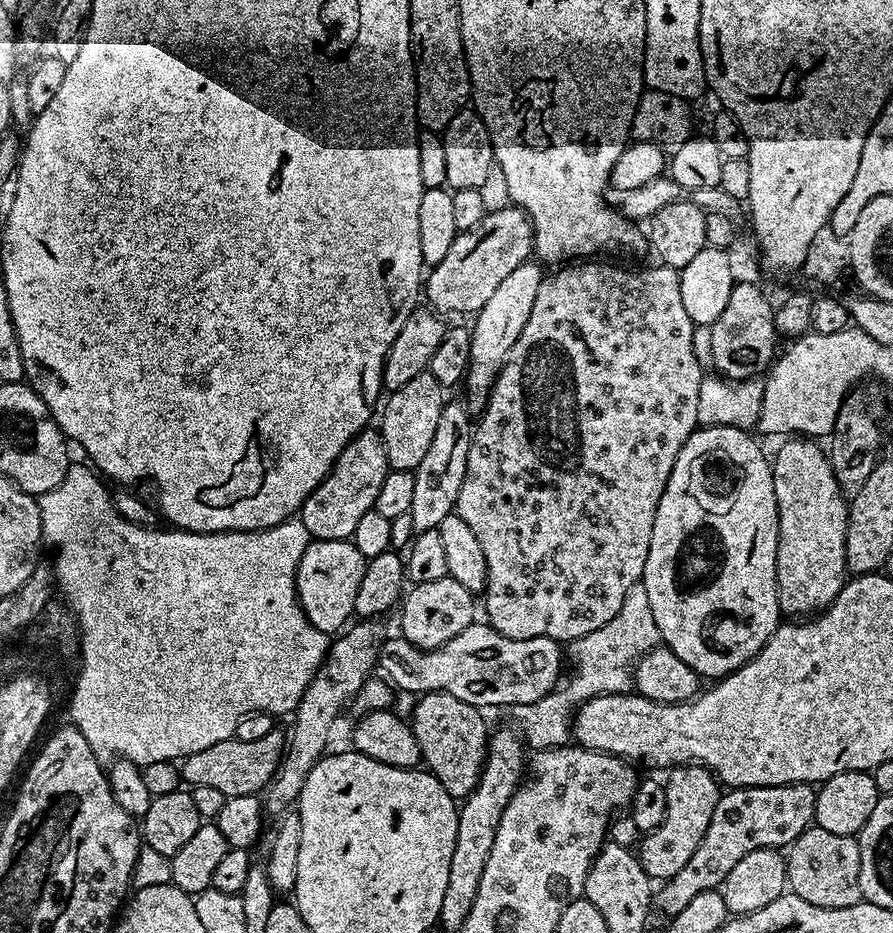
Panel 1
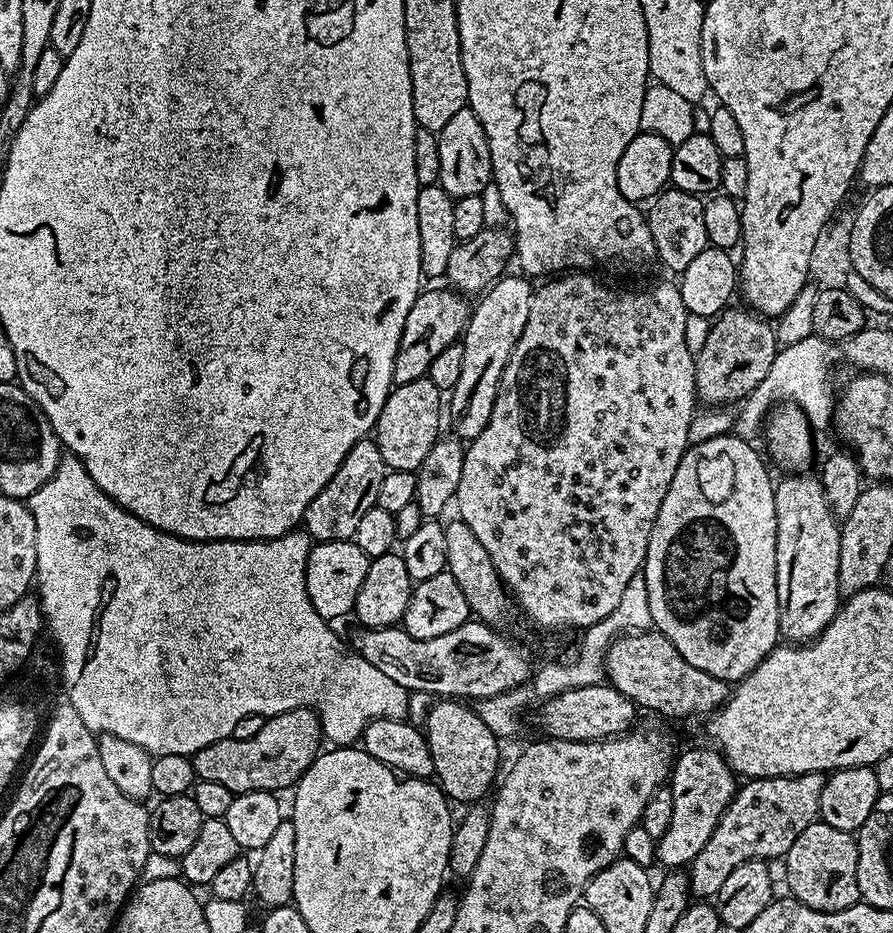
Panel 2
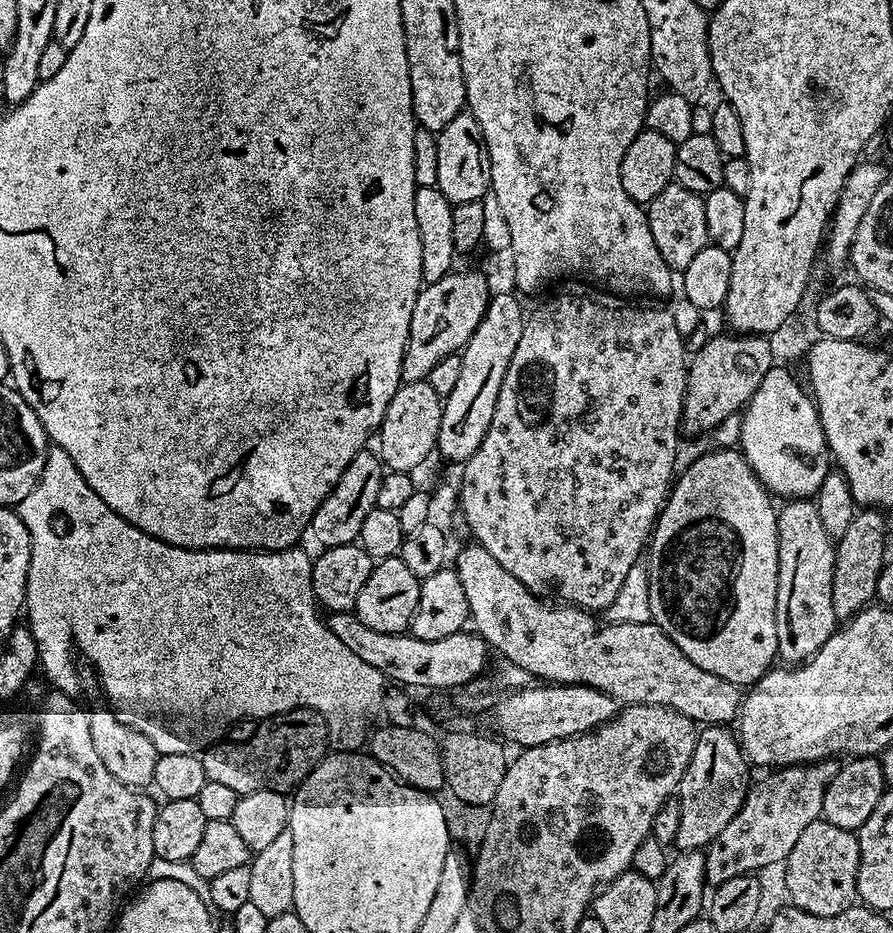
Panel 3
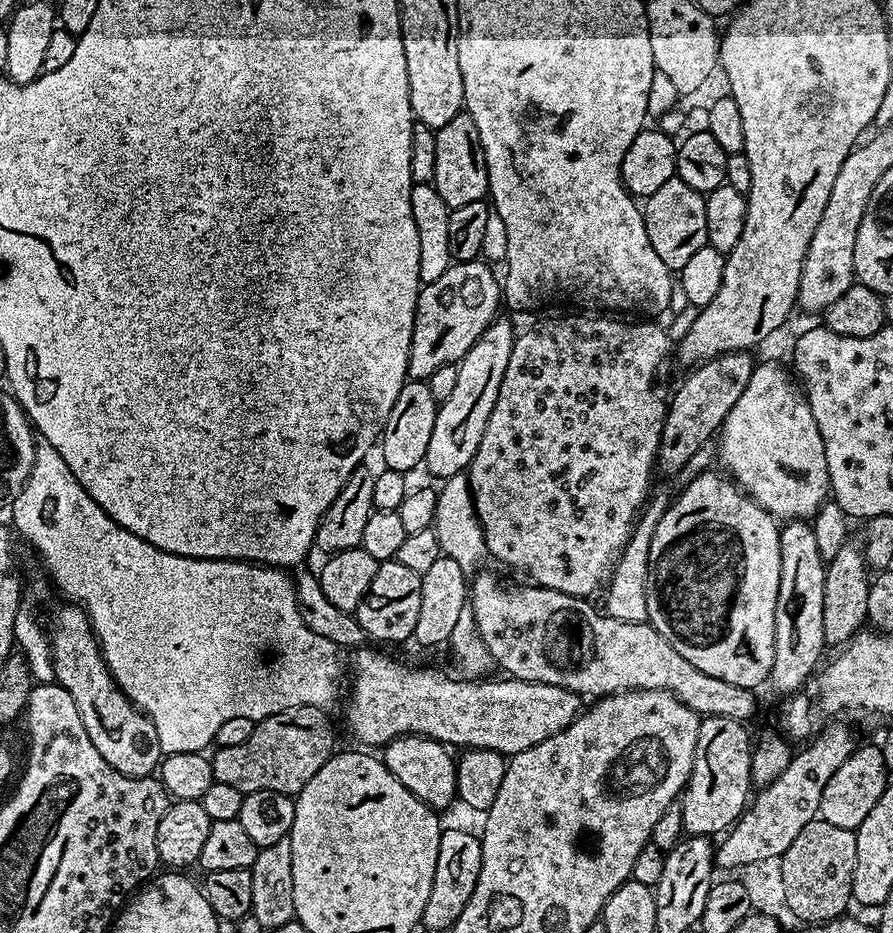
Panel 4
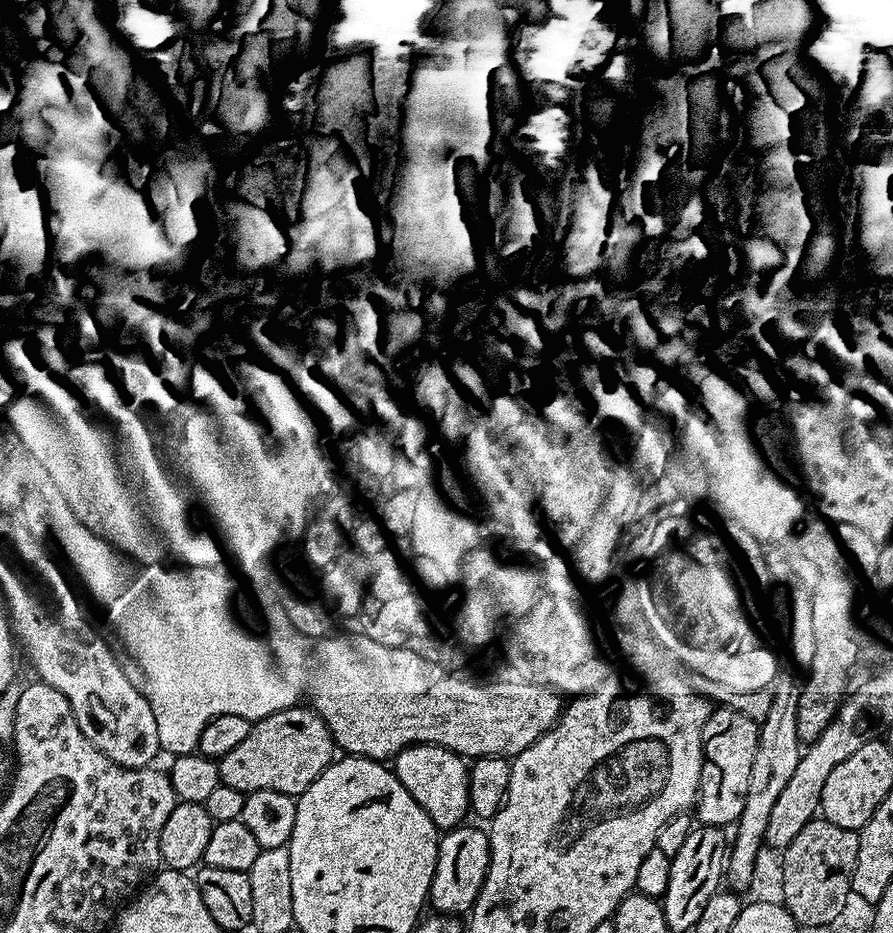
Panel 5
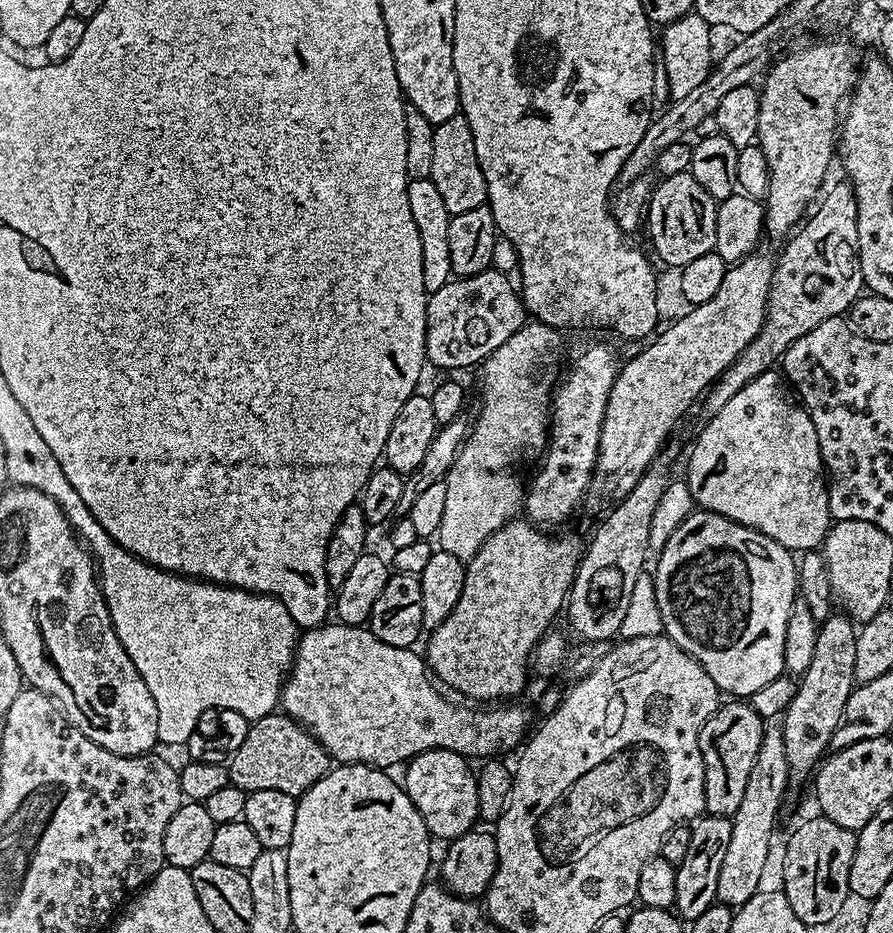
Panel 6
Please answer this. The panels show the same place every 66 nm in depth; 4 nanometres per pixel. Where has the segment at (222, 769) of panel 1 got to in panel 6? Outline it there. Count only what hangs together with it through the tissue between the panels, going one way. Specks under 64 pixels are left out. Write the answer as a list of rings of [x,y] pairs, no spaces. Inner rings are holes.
[[[273,714],[251,721],[246,738],[242,738],[242,746],[234,750],[234,754],[226,761],[228,782],[243,792],[258,790],[282,790],[282,794],[290,794],[297,798],[304,795],[314,782],[318,782],[333,767],[334,761],[307,728],[296,723],[290,716]]]

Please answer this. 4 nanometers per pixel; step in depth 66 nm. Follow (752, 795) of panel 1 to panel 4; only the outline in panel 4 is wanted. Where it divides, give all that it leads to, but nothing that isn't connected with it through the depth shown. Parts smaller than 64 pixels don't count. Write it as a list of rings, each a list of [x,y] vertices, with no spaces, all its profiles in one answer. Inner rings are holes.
[[[832,724],[818,736],[819,734],[805,743],[801,752],[799,749],[793,755],[790,766],[772,784],[755,793],[745,812],[721,839],[725,840],[718,844],[717,869],[743,870],[758,859],[781,858],[793,845],[794,838],[805,829],[806,824],[819,817],[822,790],[826,790],[826,782],[834,778],[842,762],[846,762],[846,758],[850,758],[850,754],[856,751],[858,741],[844,724]]]

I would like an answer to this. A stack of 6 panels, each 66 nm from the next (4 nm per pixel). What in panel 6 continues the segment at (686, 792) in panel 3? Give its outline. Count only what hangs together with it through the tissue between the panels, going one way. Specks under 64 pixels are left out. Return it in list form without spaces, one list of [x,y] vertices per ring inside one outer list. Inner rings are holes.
[[[732,698],[736,700],[732,700],[729,704],[721,703],[719,707],[717,707],[716,711],[713,712],[712,716],[708,721],[702,726],[702,730],[700,731],[700,749],[702,750],[702,754],[704,755],[704,812],[710,816],[726,816],[733,817],[738,810],[738,805],[742,802],[742,794],[746,794],[746,781],[750,778],[750,770],[754,767],[754,758],[758,758],[758,746],[762,746],[762,738],[764,737],[764,729],[766,727],[766,722],[764,719],[760,717],[759,714],[755,712],[752,708],[751,703],[742,701],[740,698]]]

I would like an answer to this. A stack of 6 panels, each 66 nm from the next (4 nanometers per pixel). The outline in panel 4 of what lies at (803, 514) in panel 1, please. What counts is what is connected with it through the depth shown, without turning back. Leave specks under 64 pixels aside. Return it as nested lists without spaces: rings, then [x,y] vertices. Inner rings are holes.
[[[794,520],[780,528],[782,574],[776,607],[774,666],[770,677],[780,692],[796,694],[808,679],[811,681],[821,667],[820,655],[826,652],[823,636],[823,590],[826,562],[818,550],[818,538],[811,523]]]

